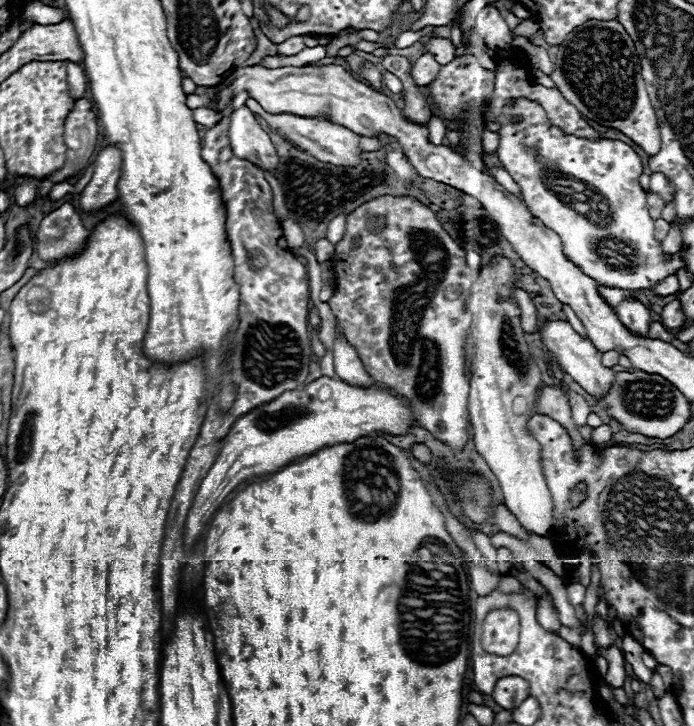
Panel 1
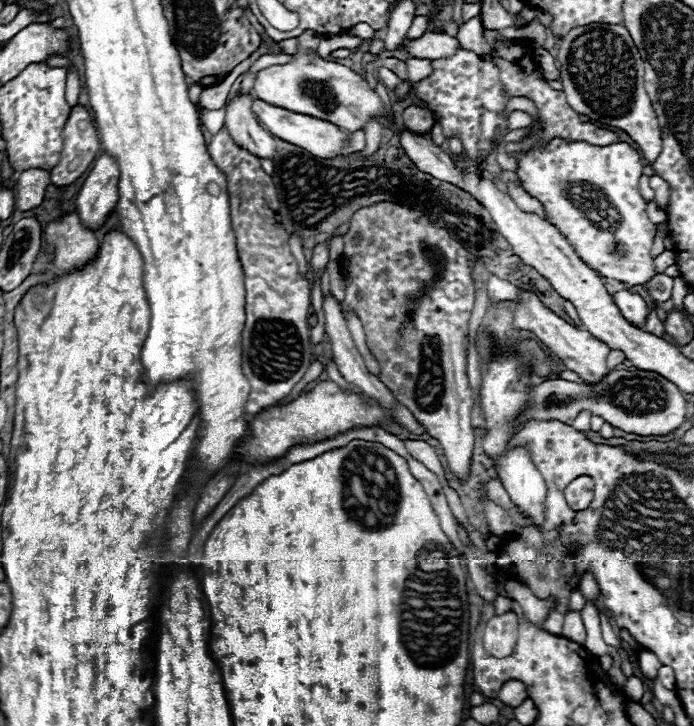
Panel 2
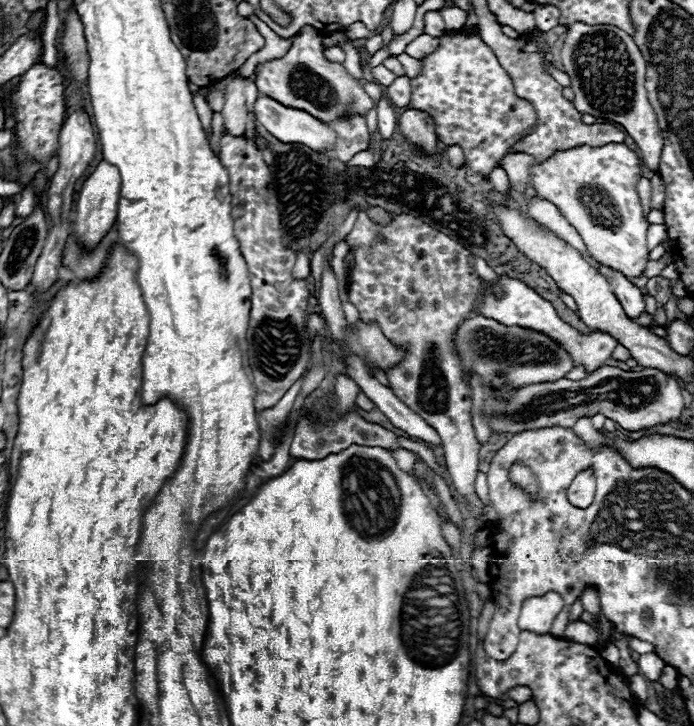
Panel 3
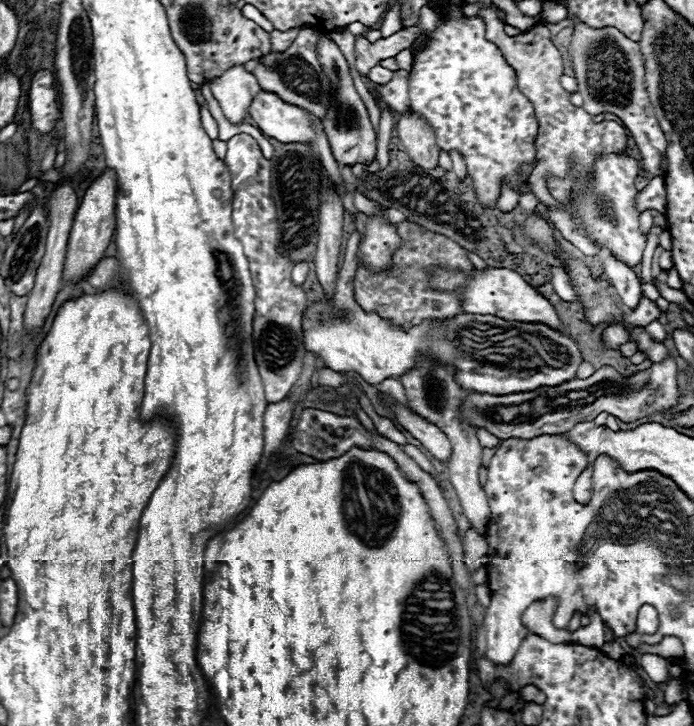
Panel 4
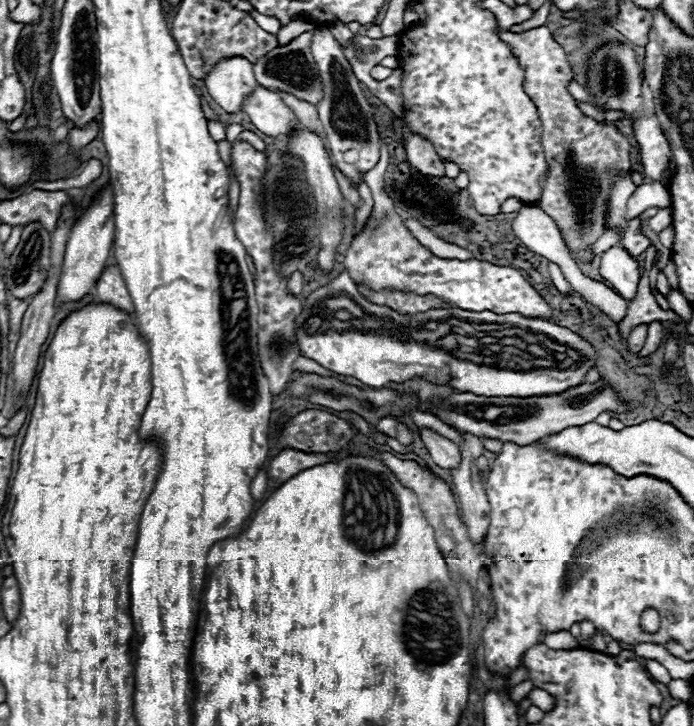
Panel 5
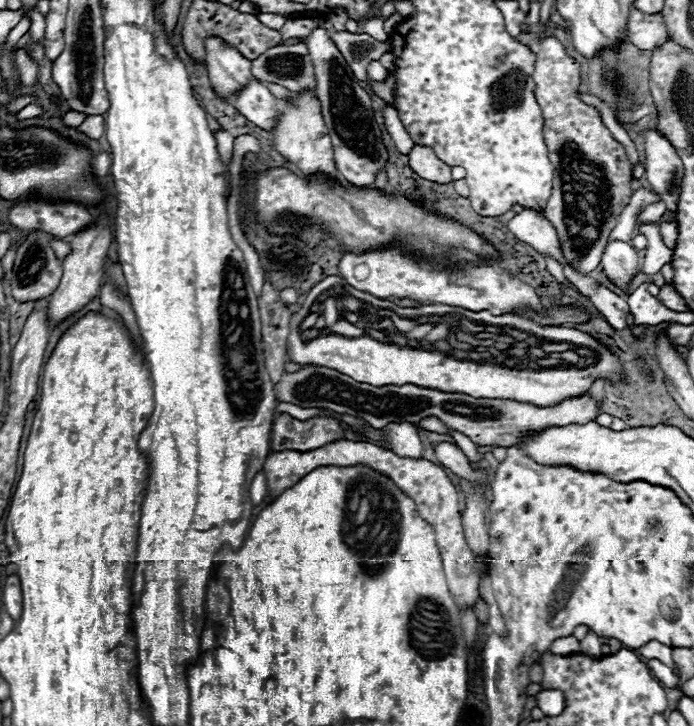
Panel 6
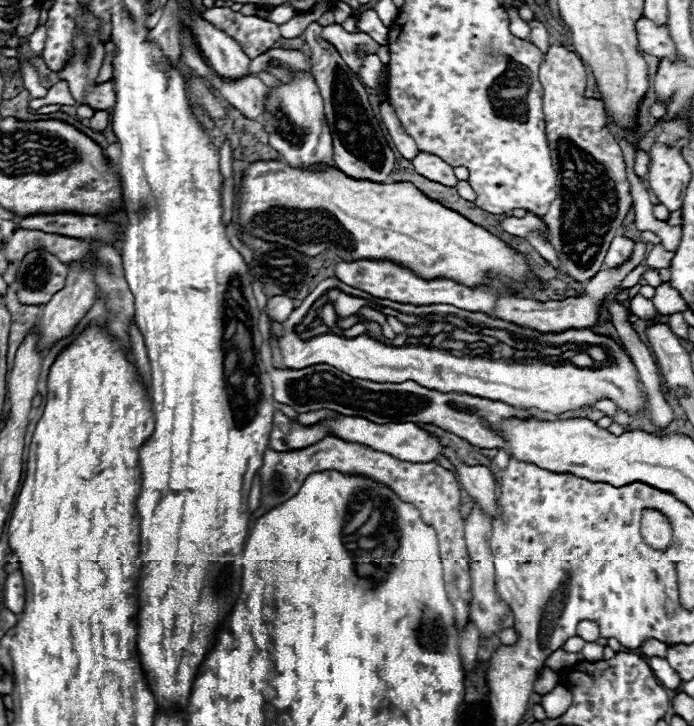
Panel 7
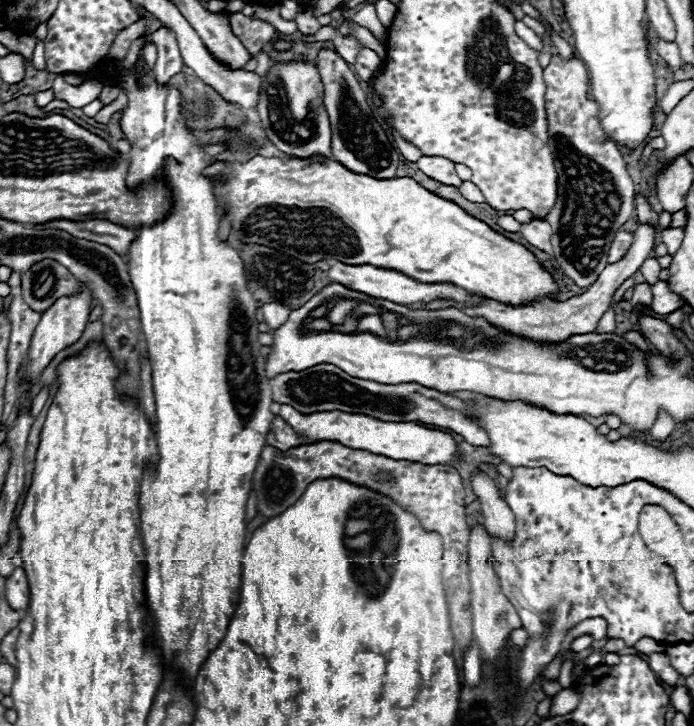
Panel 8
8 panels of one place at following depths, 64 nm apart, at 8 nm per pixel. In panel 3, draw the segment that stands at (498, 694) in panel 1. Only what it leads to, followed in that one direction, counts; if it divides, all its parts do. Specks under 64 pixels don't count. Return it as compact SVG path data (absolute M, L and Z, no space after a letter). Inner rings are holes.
M516 686L516 688L508 690L506 696L512 698L512 700L516 700L518 704L521 704L528 700L532 700L533 694L531 689L526 686Z

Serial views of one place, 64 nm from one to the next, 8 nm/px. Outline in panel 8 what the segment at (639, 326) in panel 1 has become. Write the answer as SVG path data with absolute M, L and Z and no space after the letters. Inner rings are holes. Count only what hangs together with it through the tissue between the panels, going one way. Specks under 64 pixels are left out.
M624 230L616 232L616 236L612 240L612 246L610 246L610 252L608 252L608 262L614 264L616 260L620 260L628 252L630 244L632 244L632 234L630 232L624 232Z

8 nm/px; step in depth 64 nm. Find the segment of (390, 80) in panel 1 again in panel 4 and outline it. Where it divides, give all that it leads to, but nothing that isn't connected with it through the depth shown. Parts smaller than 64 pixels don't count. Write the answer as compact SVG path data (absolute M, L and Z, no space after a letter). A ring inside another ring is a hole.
M374 66L370 70L370 76L368 76L374 84L386 84L390 78L392 78L392 70L388 68L382 68L382 66Z

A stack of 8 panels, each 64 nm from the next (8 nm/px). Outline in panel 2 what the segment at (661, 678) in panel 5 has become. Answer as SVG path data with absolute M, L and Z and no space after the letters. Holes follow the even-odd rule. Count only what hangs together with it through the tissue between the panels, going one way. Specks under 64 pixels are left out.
M650 650L640 652L640 656L638 656L638 670L642 672L642 676L656 678L660 666L662 666L662 662L658 660L658 656L654 652L650 652Z

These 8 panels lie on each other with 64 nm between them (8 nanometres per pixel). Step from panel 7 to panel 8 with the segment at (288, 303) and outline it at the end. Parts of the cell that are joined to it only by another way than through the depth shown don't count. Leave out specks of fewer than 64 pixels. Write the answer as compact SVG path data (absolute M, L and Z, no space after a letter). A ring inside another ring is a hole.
M270 302L260 308L260 320L264 320L270 330L280 328L288 320L288 314L290 314L290 310L278 302Z

